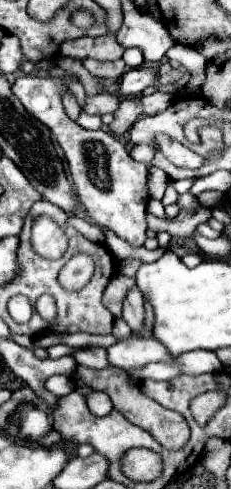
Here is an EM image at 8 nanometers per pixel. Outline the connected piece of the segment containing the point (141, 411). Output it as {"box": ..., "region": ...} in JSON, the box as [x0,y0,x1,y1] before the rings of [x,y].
{"box":[75,365,189,449],"region":[[[77,365],[75,375],[85,385],[89,385],[93,391],[107,393],[111,397],[111,401],[113,401],[113,407],[119,413],[123,413],[127,419],[131,419],[131,423],[135,423],[139,427],[145,427],[163,447],[167,447],[167,449],[181,449],[183,443],[187,443],[187,439],[189,439],[189,425],[187,425],[187,421],[177,411],[165,409],[163,405],[159,405],[153,399],[149,399],[147,395],[143,395],[141,389],[135,383],[127,381],[127,373],[123,369],[107,367],[107,369],[101,369],[101,371],[95,371],[95,369]]]}

